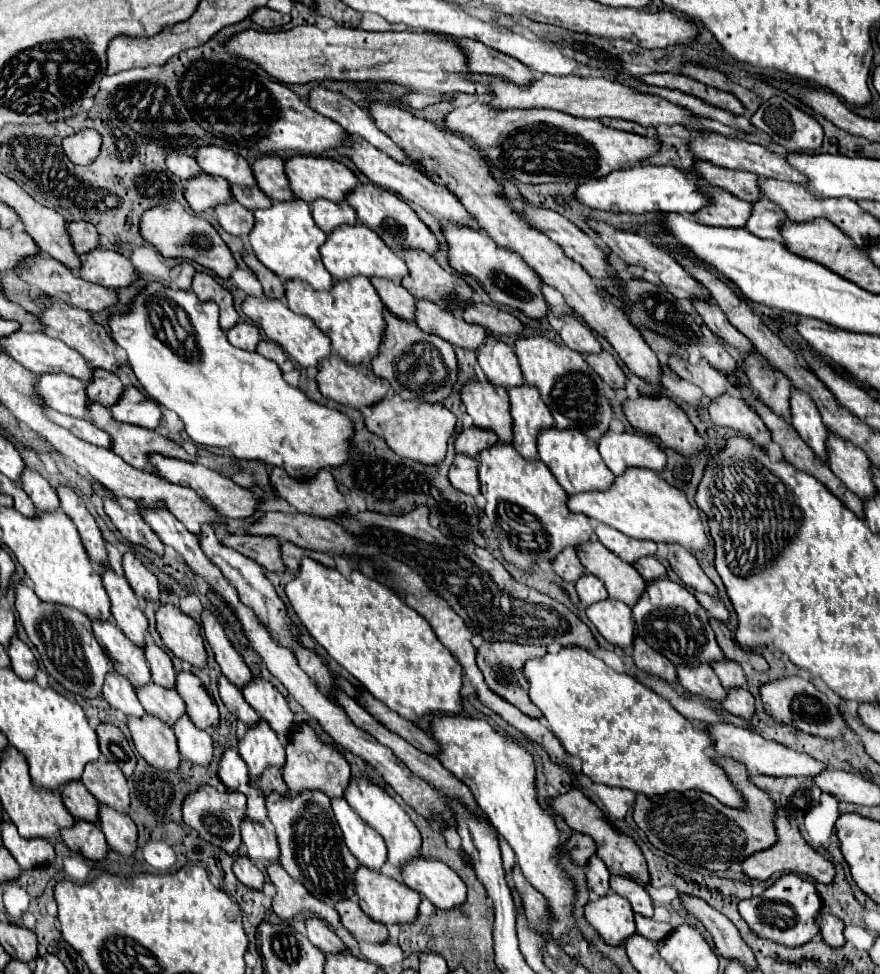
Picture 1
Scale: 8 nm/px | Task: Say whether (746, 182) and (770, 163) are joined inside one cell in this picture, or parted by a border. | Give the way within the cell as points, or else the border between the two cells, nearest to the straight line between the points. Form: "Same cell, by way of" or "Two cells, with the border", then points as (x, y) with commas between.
Two cells, with the border (699, 159), (730, 170), (753, 172), (762, 178)

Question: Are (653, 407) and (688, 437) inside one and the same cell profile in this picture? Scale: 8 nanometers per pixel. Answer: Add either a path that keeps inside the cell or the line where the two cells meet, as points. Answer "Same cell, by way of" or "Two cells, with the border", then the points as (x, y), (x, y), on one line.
Same cell, by way of (675, 421)

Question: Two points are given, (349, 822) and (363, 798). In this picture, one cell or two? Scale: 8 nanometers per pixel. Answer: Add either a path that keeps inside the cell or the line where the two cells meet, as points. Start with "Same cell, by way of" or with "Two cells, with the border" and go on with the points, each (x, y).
Two cells, with the border (344, 797), (348, 804), (356, 811), (356, 814), (362, 817), (362, 820), (365, 820), (378, 834), (382, 835), (387, 846), (387, 860)

